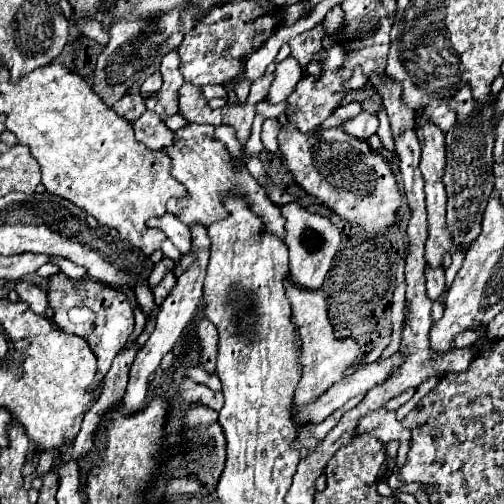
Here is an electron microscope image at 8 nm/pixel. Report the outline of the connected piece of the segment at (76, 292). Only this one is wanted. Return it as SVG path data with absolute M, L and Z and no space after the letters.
M58 273L50 279L48 287L48 301L54 309L54 323L66 331L80 335L88 341L88 345L94 349L98 357L98 371L96 371L96 381L104 381L112 357L126 345L132 329L134 329L134 313L132 305L126 293L116 291L112 287L106 287L102 283L96 283L92 279L80 279L74 281L66 277L64 273Z

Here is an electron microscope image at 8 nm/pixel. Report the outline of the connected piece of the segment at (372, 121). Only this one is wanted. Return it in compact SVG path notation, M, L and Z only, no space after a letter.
M362 111L360 115L344 123L344 131L362 141L368 141L376 133L376 129L378 129L378 117L368 111Z

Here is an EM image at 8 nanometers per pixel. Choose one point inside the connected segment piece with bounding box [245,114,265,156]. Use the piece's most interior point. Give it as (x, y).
(254, 145)

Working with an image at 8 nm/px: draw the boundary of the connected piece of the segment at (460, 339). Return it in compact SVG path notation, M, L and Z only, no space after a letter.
M474 329L474 331L466 331L466 333L460 333L454 341L452 341L452 347L470 347L470 345L474 345L478 339L482 339L484 335L482 335L484 331L480 329Z

